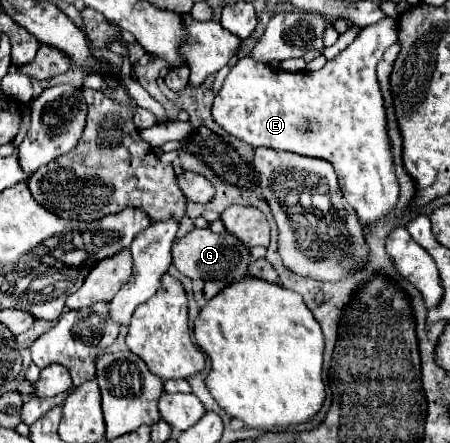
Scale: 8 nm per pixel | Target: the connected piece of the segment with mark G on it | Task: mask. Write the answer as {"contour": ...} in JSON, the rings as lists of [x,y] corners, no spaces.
{"contour":[[[194,228],[186,236],[174,242],[172,246],[172,264],[180,274],[192,280],[226,280],[236,282],[246,276],[246,268],[250,264],[250,254],[240,240],[230,236],[228,232],[214,234],[210,228]]]}

